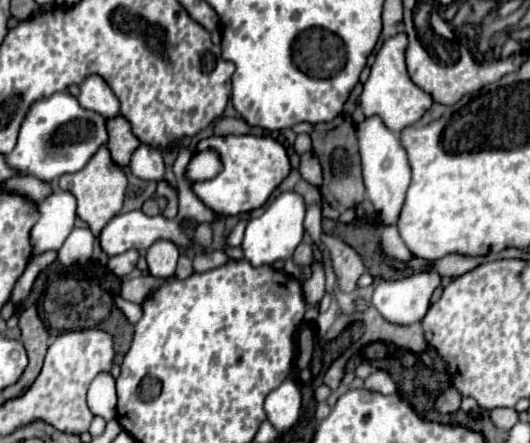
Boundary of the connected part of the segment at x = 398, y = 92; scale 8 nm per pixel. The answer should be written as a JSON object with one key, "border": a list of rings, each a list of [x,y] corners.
{"border":[[[395,34],[381,46],[375,64],[371,66],[369,80],[363,84],[363,92],[359,98],[365,116],[381,116],[385,126],[391,128],[393,132],[401,132],[403,128],[415,124],[433,104],[431,96],[423,92],[419,86],[415,86],[407,74],[405,48],[407,48],[407,34]]]}

